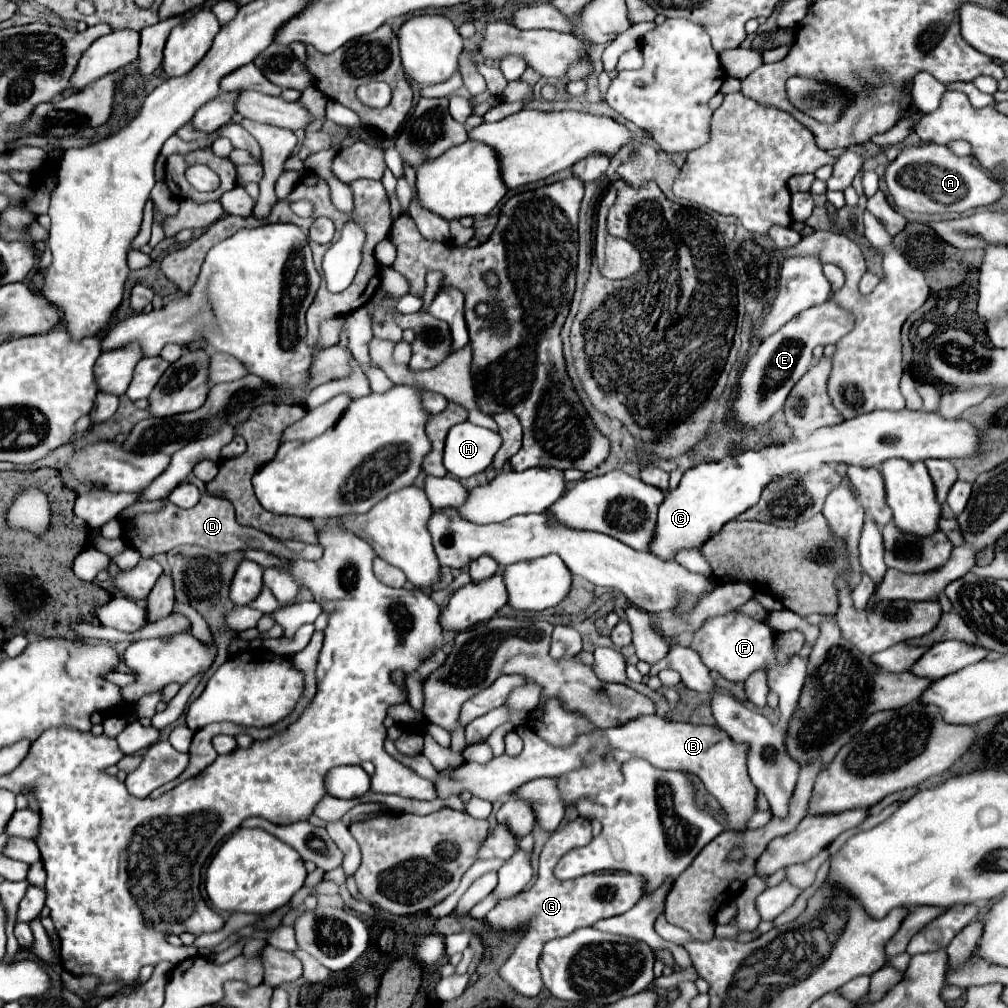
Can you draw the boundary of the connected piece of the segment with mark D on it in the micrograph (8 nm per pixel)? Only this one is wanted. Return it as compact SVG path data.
M206 492L202 494L200 502L190 510L182 510L182 508L174 506L172 502L166 502L164 510L154 512L154 514L140 514L134 520L126 522L124 526L126 526L124 540L128 542L128 546L136 548L142 554L142 558L152 558L160 552L168 552L180 544L196 544L196 546L214 550L218 554L254 548L254 550L264 550L264 552L280 556L280 558L318 560L322 556L320 544L304 544L304 542L296 542L296 540L282 542L282 540L276 540L276 538L256 530L256 528L238 524L234 518L234 506L228 500L210 496Z

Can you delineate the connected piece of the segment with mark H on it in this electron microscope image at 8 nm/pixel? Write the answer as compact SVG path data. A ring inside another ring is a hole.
M472 422L456 424L446 438L444 466L456 478L470 478L492 464L500 444L498 432L474 426Z

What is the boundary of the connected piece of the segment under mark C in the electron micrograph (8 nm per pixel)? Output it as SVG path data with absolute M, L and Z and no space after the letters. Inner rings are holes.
M874 410L836 426L814 430L808 438L790 440L778 446L764 446L736 456L724 456L718 462L704 462L690 468L680 486L666 494L660 510L656 536L652 544L654 556L672 560L676 550L700 548L712 534L738 514L756 506L762 490L776 480L790 474L806 474L824 464L848 464L862 468L876 468L888 458L904 458L908 462L928 458L972 458L978 452L978 430L966 420L946 420L936 412L912 410Z

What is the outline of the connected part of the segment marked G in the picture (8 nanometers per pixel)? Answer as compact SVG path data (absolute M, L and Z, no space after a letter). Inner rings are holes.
M576 818L566 822L560 830L552 832L550 840L546 842L542 854L540 854L540 870L538 870L538 882L526 890L524 894L518 894L518 900L502 900L498 908L490 910L484 918L494 928L504 928L508 932L514 932L516 928L524 926L528 922L528 930L518 942L512 956L504 962L500 968L500 976L518 992L524 996L536 996L540 992L540 970L538 970L538 958L544 948L544 944L552 938L562 938L572 934L578 928L592 926L598 920L618 916L628 912L644 894L644 878L636 874L598 874L594 878L574 878L570 882L560 882L554 878L554 866L558 860L572 848L578 848L589 844L592 840L592 826L586 818Z

